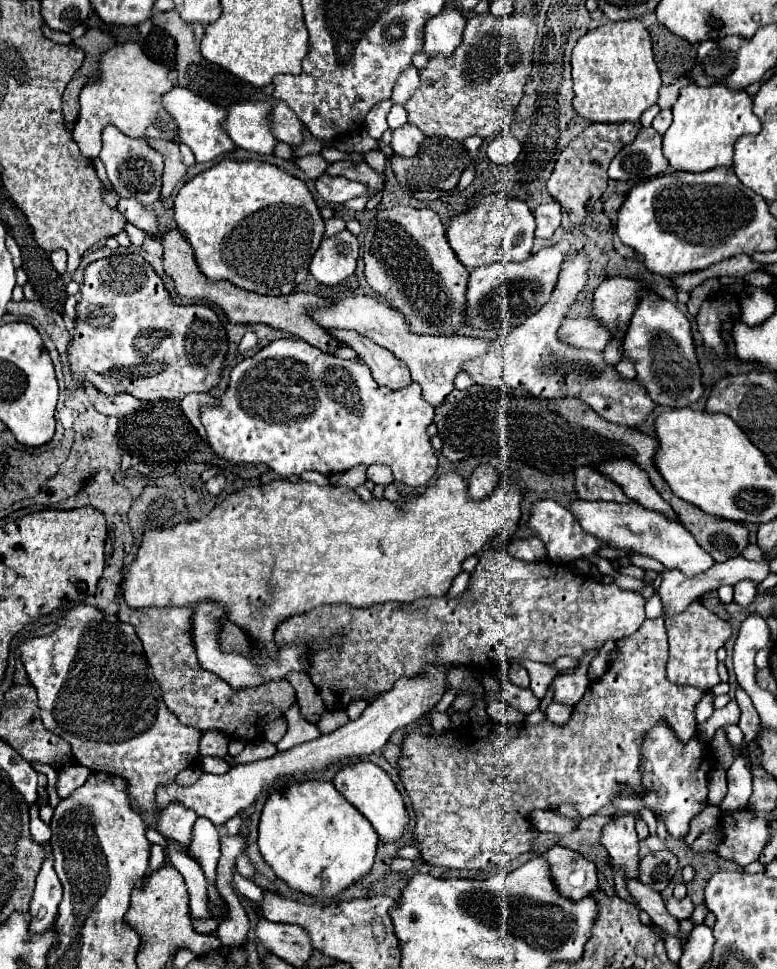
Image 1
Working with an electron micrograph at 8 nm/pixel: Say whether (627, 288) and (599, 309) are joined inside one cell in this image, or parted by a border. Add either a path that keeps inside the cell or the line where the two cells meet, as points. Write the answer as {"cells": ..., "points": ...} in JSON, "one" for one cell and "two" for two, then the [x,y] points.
{"cells":"one","points":[[613,298]]}

